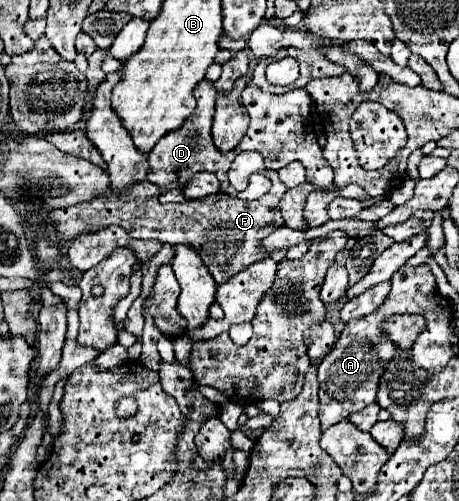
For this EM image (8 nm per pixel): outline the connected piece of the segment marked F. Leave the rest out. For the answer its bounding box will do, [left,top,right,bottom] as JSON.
[48,172,286,284]

